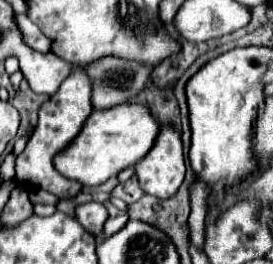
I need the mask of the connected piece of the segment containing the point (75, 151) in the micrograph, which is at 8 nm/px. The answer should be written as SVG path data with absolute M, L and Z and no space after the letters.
M127 102L109 110L93 110L81 132L69 142L67 148L57 152L53 166L59 174L79 182L81 186L99 186L141 160L151 150L157 134L159 124L141 104Z

